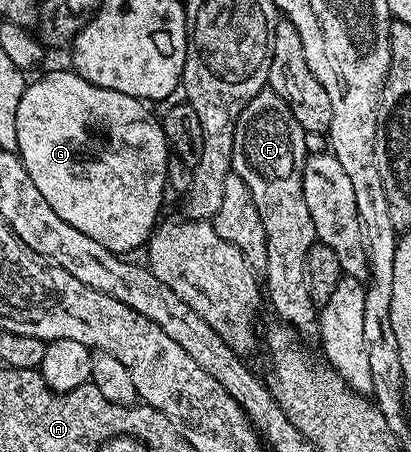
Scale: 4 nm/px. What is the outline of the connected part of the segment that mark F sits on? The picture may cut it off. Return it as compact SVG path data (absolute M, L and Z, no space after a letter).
M264 89L252 100L246 102L240 112L238 123L234 129L234 143L232 144L232 170L248 184L248 192L252 192L252 200L260 212L260 220L264 224L266 243L268 244L268 260L264 271L264 294L268 299L268 306L278 313L277 317L293 330L297 330L303 339L318 338L319 307L312 304L312 296L308 296L306 283L306 261L308 248L315 242L312 215L304 200L304 188L301 187L302 169L308 155L305 146L306 131L292 116L290 105L285 102L275 90Z

